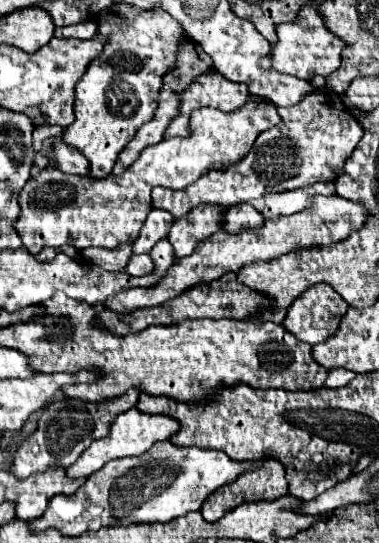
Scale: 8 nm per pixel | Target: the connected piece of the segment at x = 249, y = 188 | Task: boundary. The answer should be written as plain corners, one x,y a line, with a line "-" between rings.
318,89
314,95
308,95
294,107
278,107
278,115
282,121
276,127
262,131
250,153
234,167
228,167
228,171
208,171
182,191
166,191
164,187
156,187
152,191
154,209
142,227
142,235
132,245
132,253
148,253
160,239
168,235
174,217
186,215
198,205
230,207
248,203
262,195
282,193
318,181
334,181
336,175
332,173
332,167
342,167
350,151
354,151
358,145
358,139
362,139
360,123
356,123
342,99
330,89

